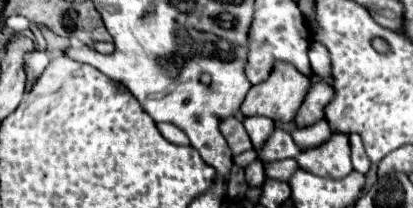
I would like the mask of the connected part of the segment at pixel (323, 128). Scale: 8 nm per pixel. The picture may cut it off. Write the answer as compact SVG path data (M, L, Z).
M322 120L318 124L314 124L314 128L302 128L302 130L294 130L294 140L296 144L306 150L306 148L318 148L320 144L324 144L328 138L332 136L330 126Z

